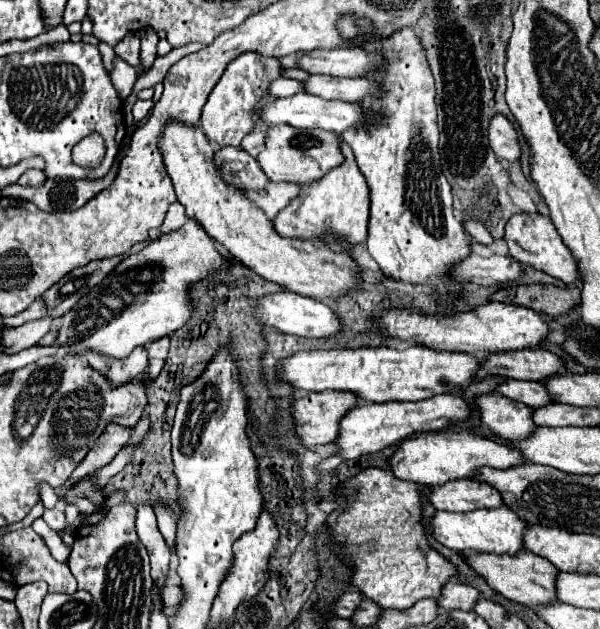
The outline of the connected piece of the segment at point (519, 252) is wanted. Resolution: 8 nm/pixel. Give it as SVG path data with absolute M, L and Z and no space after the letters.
M520 212L520 214L512 216L512 220L506 224L504 240L508 242L510 256L520 260L522 264L544 270L546 274L550 274L550 276L566 282L566 284L574 284L574 280L578 278L572 252L564 246L560 234L556 232L556 226L552 224L552 220L548 216L542 216L538 212L532 212L532 214Z

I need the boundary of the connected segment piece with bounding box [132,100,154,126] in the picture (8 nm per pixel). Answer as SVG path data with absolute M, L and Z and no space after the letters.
M138 100L136 104L134 104L134 108L132 108L132 114L134 114L134 125L137 126L138 122L142 120L142 118L146 118L148 116L148 112L152 110L152 106L154 106L154 102L152 100Z

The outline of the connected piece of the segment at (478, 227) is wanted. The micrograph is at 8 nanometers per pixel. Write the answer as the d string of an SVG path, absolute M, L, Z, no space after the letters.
M464 220L462 226L464 226L464 230L472 236L474 242L484 244L484 246L490 246L490 244L494 242L492 234L488 232L488 228L484 228L484 224L480 224L480 220Z

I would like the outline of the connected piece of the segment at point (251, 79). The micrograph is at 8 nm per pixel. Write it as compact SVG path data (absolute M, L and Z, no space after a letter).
M244 52L236 56L236 60L232 60L224 70L224 74L220 76L218 84L210 92L208 102L202 110L200 124L204 128L206 138L218 142L220 148L240 146L242 138L250 134L256 126L256 120L252 120L252 116L256 116L258 102L270 96L268 84L280 76L282 76L282 66L280 58L276 56L260 56L260 52Z

